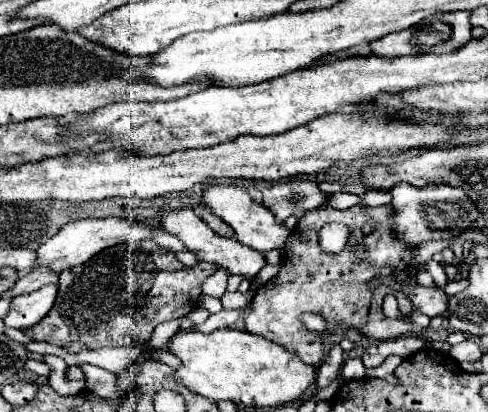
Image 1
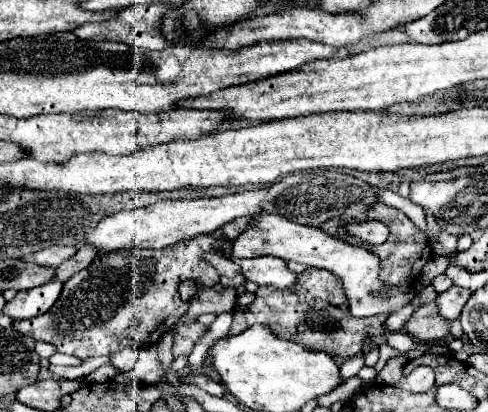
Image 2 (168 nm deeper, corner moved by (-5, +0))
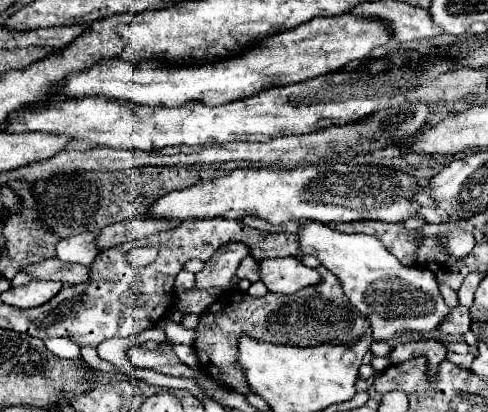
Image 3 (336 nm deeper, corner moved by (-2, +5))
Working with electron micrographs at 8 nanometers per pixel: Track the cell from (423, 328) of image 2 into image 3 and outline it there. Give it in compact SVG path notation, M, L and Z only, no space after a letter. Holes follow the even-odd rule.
M457 305L455 309L451 309L449 317L445 317L445 321L441 321L441 327L437 327L437 331L445 333L445 335L463 335L465 331L469 331L469 309Z

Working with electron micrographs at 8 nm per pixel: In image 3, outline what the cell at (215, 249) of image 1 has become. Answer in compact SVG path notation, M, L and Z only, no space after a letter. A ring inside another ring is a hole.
M277 257L277 259L265 259L259 261L261 269L261 283L271 293L295 293L303 287L317 285L321 277L317 275L315 269L305 267L299 259L295 257Z

